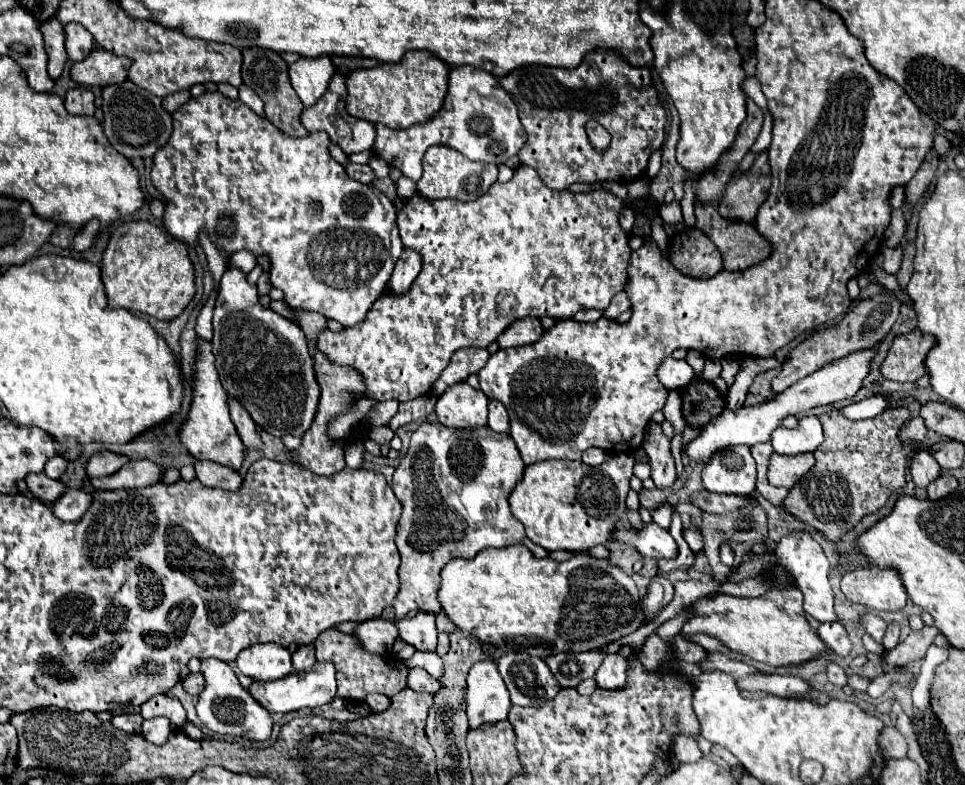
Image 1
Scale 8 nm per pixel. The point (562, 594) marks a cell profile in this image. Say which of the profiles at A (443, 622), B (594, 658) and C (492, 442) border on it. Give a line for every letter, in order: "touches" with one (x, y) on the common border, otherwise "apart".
A: touches (449, 618)
B: touches (575, 651)
C: touches (466, 559)

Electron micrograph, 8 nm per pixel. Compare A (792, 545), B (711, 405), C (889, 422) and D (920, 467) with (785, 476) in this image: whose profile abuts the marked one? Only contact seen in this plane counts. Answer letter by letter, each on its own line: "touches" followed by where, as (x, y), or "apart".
A: apart
B: apart
C: touches (806, 472)
D: apart

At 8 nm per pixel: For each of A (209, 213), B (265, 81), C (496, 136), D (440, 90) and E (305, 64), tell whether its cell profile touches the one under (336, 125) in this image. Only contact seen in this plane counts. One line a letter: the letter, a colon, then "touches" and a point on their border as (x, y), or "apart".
A: touches (323, 132)
B: touches (301, 123)
C: touches (374, 138)
D: touches (346, 108)
E: touches (324, 92)

